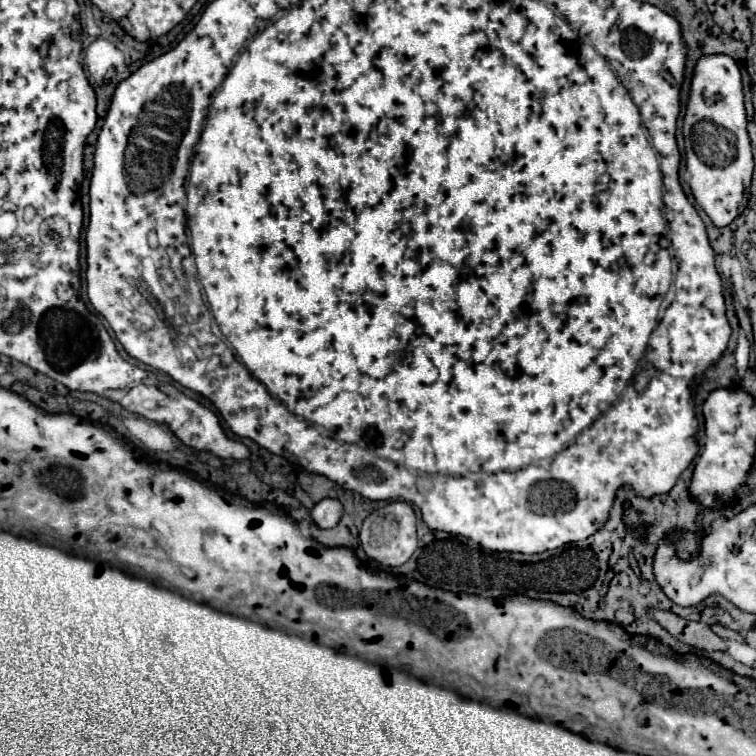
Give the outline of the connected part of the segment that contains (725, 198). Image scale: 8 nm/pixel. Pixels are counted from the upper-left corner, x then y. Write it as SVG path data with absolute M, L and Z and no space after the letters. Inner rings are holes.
M705 54L697 60L683 118L683 136L691 192L715 226L727 226L745 210L753 174L741 72L731 56Z

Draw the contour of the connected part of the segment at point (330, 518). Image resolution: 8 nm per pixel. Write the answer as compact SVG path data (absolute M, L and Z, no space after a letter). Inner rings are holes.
M325 498L321 502L317 502L311 510L311 516L313 516L313 522L319 526L319 528L333 528L337 526L339 518L343 514L343 508L337 500L331 500L331 498Z

